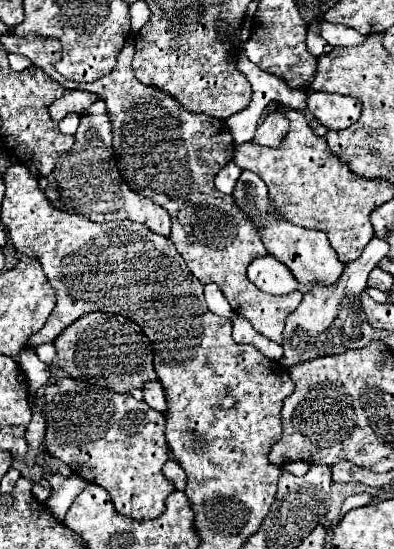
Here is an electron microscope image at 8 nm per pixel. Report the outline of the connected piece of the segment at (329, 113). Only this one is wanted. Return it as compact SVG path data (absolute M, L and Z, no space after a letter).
M310 92L306 98L306 108L326 128L342 130L358 120L362 106L352 96L328 94L328 92Z

